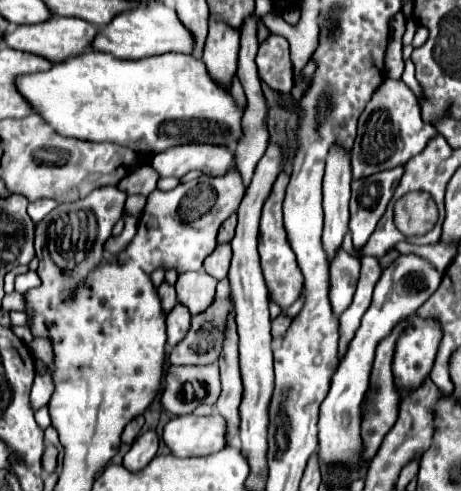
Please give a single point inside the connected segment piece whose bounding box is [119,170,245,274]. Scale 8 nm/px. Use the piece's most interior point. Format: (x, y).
(177, 229)

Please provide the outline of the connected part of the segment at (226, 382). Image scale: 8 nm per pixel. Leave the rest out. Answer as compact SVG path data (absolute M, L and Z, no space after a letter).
M235 314L229 318L227 342L221 352L219 368L221 368L221 396L215 404L215 410L229 422L227 446L239 446L239 402L243 394L241 374L239 374L239 358L237 358L237 330L235 330Z

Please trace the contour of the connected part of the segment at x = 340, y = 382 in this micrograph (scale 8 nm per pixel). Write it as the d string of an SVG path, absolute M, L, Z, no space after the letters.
M401 254L391 266L387 266L375 284L373 300L369 310L361 318L361 326L349 342L349 350L341 358L341 364L333 376L331 390L321 404L319 412L319 456L325 462L347 462L357 464L357 452L361 448L359 428L361 428L361 412L359 404L369 390L369 372L373 368L373 354L377 350L377 342L387 338L397 324L417 312L417 308L437 290L441 284L441 272L437 272L425 258L417 254Z

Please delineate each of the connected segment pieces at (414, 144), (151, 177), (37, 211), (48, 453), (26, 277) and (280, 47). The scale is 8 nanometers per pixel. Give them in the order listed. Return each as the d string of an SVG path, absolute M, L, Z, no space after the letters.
M385 76L385 80L373 92L373 98L367 102L359 118L357 138L351 150L353 178L365 178L381 170L405 164L409 158L417 156L437 134L439 132L435 126L425 124L421 120L419 102L413 90L403 80L393 80Z
M143 166L139 168L137 172L129 174L127 178L123 178L117 188L121 192L125 192L127 196L133 196L133 194L141 194L141 196L149 196L155 188L157 188L157 172L151 168L151 166Z
M47 198L47 200L37 200L37 202L31 202L31 204L29 204L27 212L29 212L31 220L37 224L37 222L43 220L55 206L57 206L55 200L49 200L49 198Z
M53 444L45 446L45 452L43 452L43 468L45 468L45 472L53 472L57 468L57 454L59 454L59 450Z
M19 274L15 278L15 290L21 294L25 294L31 288L37 288L39 284L41 284L41 278L37 274Z
M269 34L269 38L259 44L257 68L259 78L273 90L279 90L283 94L291 92L293 68L289 60L289 42L285 42L285 38Z

